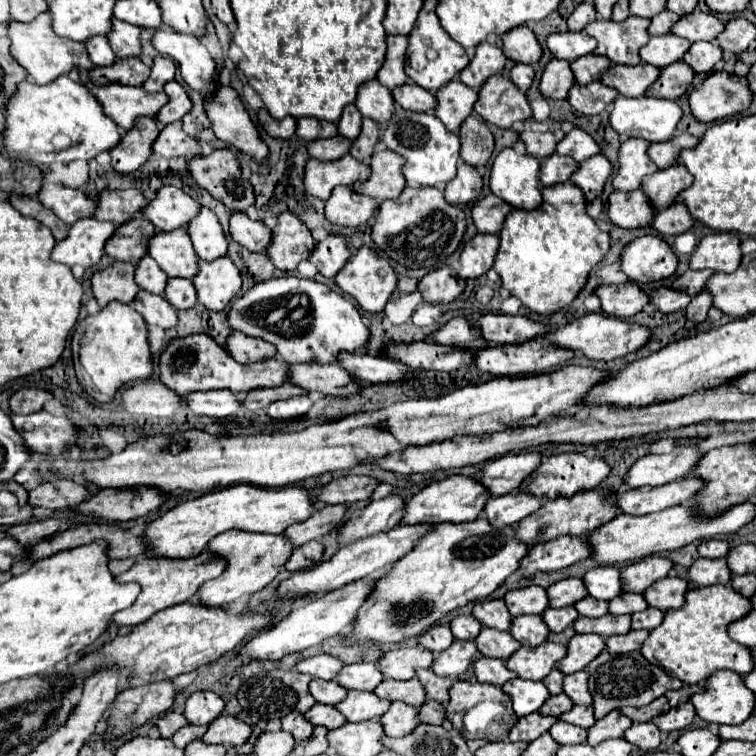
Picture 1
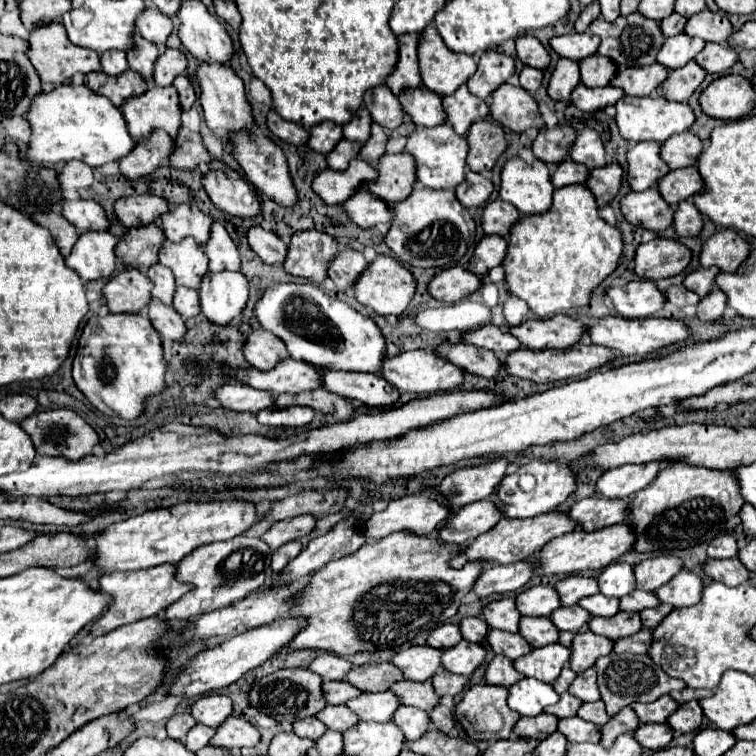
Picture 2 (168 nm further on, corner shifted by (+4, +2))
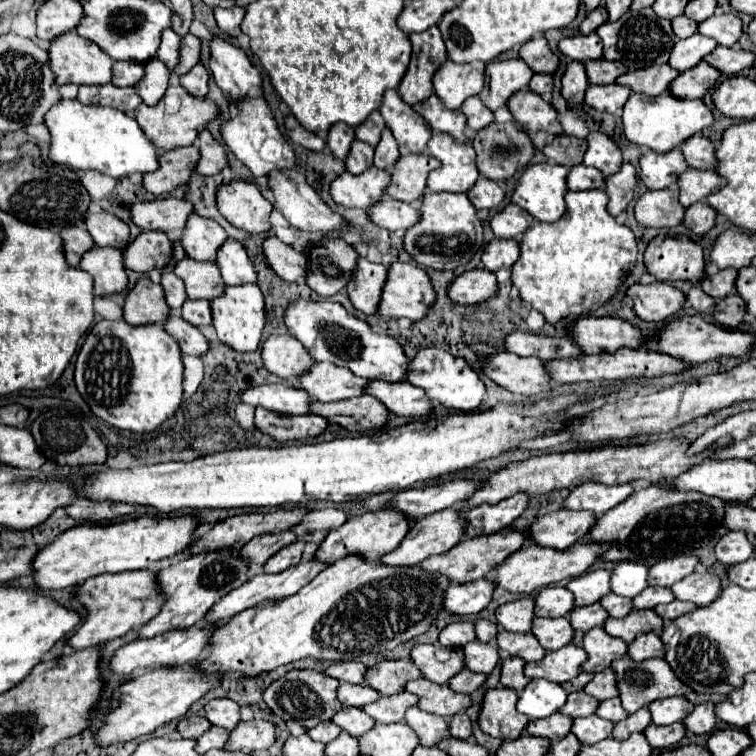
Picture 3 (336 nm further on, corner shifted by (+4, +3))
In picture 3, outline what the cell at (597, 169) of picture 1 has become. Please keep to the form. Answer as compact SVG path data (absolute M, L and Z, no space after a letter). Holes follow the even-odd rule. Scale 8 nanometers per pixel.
M623 164L617 174L607 178L607 188L605 188L605 192L609 194L607 208L613 216L619 216L621 212L627 210L629 202L635 196L635 188L637 188L637 174L635 166L631 164Z

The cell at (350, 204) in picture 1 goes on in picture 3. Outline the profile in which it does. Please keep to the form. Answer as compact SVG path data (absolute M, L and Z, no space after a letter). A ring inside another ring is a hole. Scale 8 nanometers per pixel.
M385 196L385 200L377 202L375 206L369 208L369 216L371 220L387 230L407 230L413 224L417 224L421 220L421 212L415 210L411 204L393 200L389 196Z

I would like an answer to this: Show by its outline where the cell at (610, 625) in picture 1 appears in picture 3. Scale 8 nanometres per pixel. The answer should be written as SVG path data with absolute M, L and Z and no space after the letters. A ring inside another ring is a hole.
M633 610L633 614L625 618L609 618L609 622L605 622L605 632L625 640L627 644L633 642L635 636L651 630L657 636L663 632L663 620L655 610Z

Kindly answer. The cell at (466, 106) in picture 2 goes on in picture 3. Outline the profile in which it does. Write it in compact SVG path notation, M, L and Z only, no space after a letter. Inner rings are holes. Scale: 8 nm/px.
M469 98L469 102L465 102L463 106L463 114L467 116L467 126L475 132L493 122L493 112L485 108L479 98Z

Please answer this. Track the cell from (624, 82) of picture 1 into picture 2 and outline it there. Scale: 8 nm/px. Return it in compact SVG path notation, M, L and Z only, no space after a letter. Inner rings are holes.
M659 63L647 67L623 67L611 81L613 87L621 87L625 95L647 97L655 87L667 79L667 69Z

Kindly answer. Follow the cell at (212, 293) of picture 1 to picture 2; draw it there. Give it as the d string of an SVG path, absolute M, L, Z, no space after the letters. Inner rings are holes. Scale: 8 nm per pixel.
M219 271L201 277L199 299L201 311L211 323L227 325L241 317L241 311L249 297L249 283L243 273Z

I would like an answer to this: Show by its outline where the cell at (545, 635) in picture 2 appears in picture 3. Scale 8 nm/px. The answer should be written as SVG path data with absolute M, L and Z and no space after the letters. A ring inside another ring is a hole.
M535 618L531 630L547 652L559 650L573 640L573 626L567 618Z

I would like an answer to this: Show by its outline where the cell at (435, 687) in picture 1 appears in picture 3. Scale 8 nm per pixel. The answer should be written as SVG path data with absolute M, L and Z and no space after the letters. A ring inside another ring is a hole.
M463 670L461 674L457 674L457 678L453 678L453 682L449 682L449 686L461 694L471 694L477 688L481 688L487 680L487 674L477 674L471 670Z

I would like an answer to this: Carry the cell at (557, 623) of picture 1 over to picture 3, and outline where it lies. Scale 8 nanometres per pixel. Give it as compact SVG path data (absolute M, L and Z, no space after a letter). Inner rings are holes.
M593 604L593 606L583 606L583 608L575 608L569 614L569 622L573 624L575 630L591 630L595 626L603 626L605 620L609 618L607 610L601 604Z

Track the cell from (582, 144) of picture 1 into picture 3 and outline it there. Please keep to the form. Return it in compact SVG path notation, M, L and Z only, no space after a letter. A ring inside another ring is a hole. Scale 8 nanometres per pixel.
M591 132L587 136L589 148L585 152L585 166L593 166L597 170L601 170L605 176L611 176L615 172L619 172L621 164L623 164L623 156L619 146L605 134L601 132Z

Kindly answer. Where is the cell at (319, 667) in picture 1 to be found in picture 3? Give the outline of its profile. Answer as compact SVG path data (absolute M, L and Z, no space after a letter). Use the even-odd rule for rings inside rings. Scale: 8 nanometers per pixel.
M335 662L331 664L325 674L337 678L339 682L351 682L351 684L361 684L367 674L367 666L361 662Z

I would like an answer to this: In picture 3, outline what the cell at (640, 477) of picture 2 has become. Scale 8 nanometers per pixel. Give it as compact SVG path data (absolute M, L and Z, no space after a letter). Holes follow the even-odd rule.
M587 482L585 486L577 486L571 490L571 494L565 498L563 508L565 510L589 510L595 516L603 516L607 510L623 502L627 496L631 496L633 486L631 484L619 484L619 486L601 486L595 482Z

